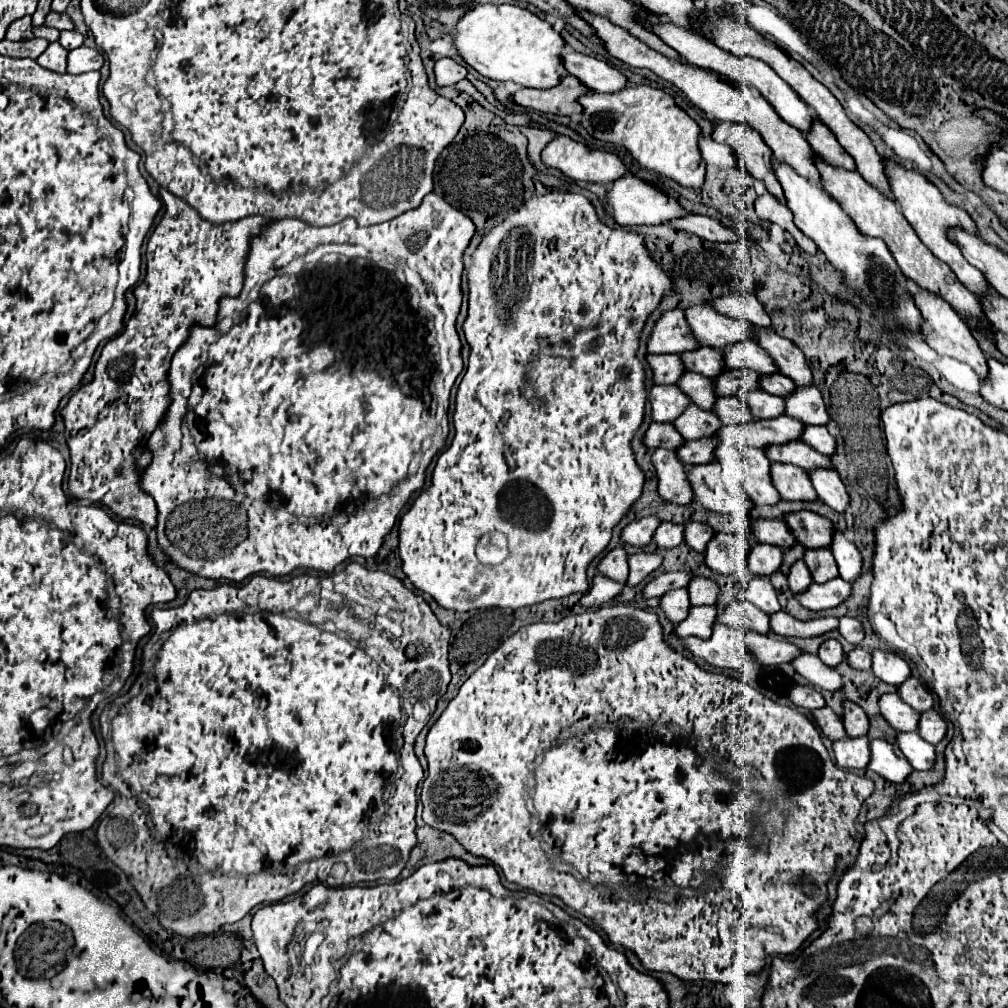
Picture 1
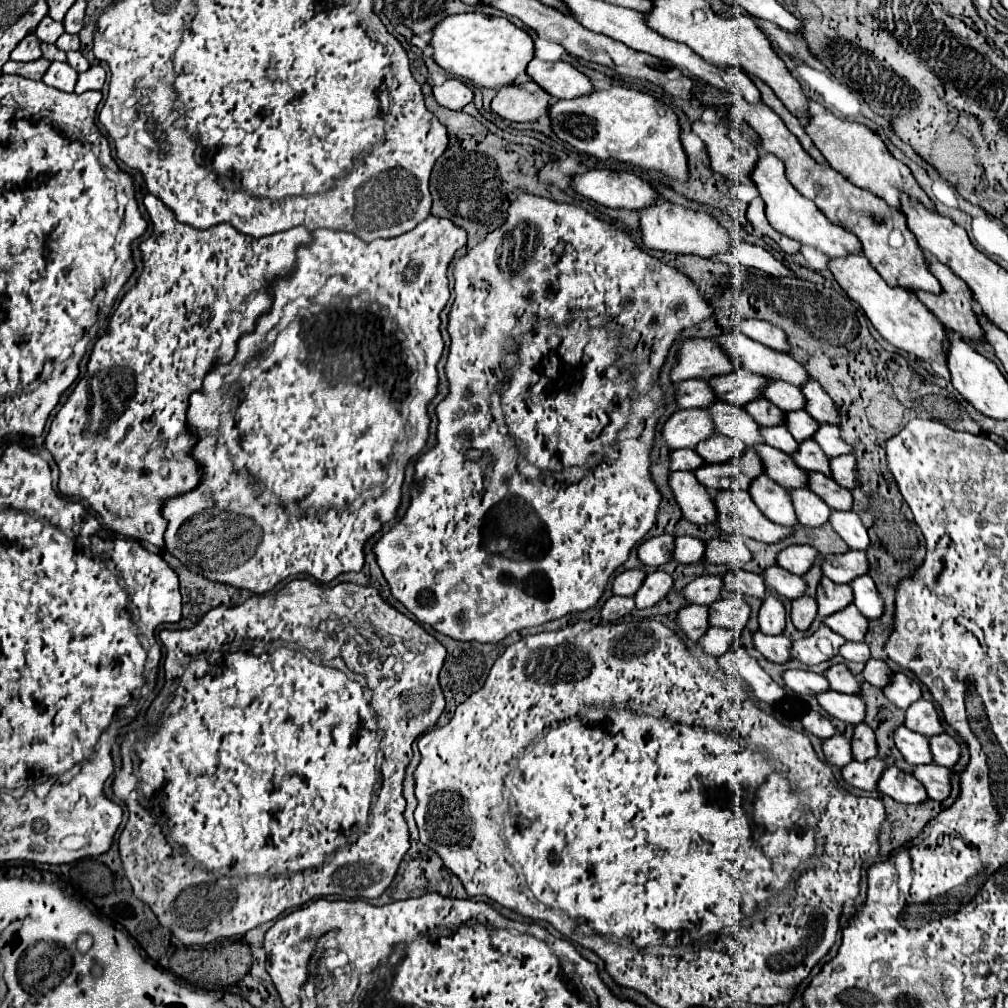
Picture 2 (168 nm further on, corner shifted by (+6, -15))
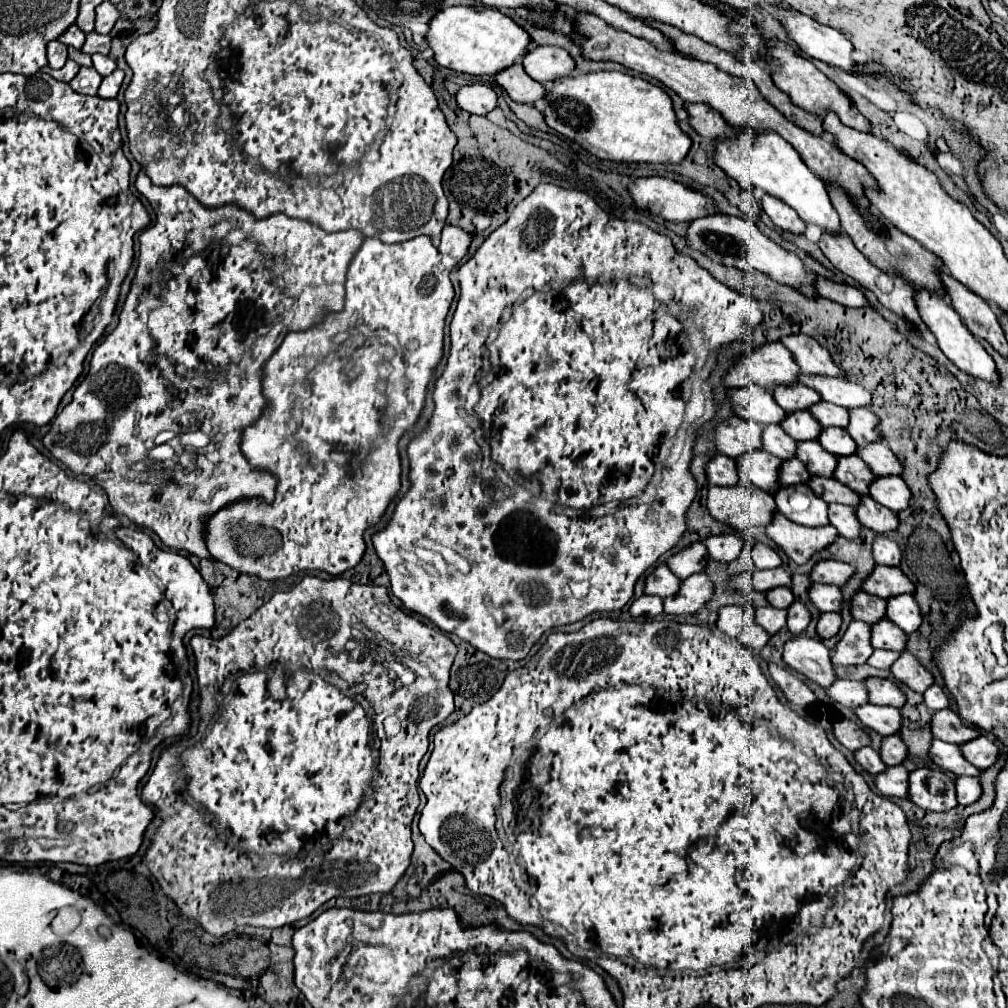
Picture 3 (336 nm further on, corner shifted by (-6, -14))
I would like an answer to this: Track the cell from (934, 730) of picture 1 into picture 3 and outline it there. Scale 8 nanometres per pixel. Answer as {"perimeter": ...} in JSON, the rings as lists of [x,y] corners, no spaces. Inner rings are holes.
{"perimeter":[[[980,736],[980,738],[972,740],[972,742],[962,744],[960,750],[962,750],[962,754],[964,754],[964,758],[966,758],[968,762],[972,762],[974,766],[978,766],[978,768],[982,768],[982,770],[986,770],[986,768],[990,768],[992,764],[996,764],[996,760],[998,760],[998,756],[1000,756],[998,744],[994,744],[994,742],[988,740],[986,736]]]}

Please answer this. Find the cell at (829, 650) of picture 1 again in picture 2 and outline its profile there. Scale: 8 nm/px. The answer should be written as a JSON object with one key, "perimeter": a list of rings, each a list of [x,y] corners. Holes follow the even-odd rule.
{"perimeter":[[[842,663],[828,667],[828,669],[824,671],[824,677],[828,679],[830,689],[834,689],[834,691],[850,693],[850,695],[854,695],[854,693],[860,691],[860,683],[858,683],[856,677],[848,671],[848,667],[842,665]]]}

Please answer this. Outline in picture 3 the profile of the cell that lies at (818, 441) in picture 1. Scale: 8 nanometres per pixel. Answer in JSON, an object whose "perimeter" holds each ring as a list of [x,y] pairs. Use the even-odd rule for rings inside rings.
{"perimeter":[[[878,476],[870,484],[870,494],[876,502],[894,512],[906,510],[910,506],[910,488],[906,488],[906,482],[898,476]]]}

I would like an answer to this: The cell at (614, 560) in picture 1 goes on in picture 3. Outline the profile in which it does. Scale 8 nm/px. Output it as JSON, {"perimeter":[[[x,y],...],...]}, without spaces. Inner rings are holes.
{"perimeter":[[[662,564],[662,566],[658,566],[658,568],[654,570],[652,576],[648,576],[644,590],[646,590],[646,594],[656,594],[656,596],[666,598],[666,596],[676,594],[680,584],[682,584],[682,580],[680,580],[676,574],[672,574],[672,572],[668,570],[668,566]]]}

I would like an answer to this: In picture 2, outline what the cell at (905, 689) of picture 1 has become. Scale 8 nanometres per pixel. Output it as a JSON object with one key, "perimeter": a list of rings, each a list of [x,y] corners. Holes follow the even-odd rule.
{"perimeter":[[[918,699],[914,701],[908,709],[906,709],[906,721],[904,725],[912,731],[918,731],[922,735],[938,735],[942,733],[942,725],[938,719],[938,713],[934,709],[934,705],[926,699]]]}

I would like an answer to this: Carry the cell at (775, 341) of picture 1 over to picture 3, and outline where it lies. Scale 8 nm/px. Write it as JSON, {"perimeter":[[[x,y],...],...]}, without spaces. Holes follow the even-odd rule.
{"perimeter":[[[870,408],[848,410],[848,414],[850,414],[850,424],[846,432],[854,438],[858,446],[868,446],[870,442],[882,440],[882,434],[878,430],[878,418],[874,412],[870,412]]]}

